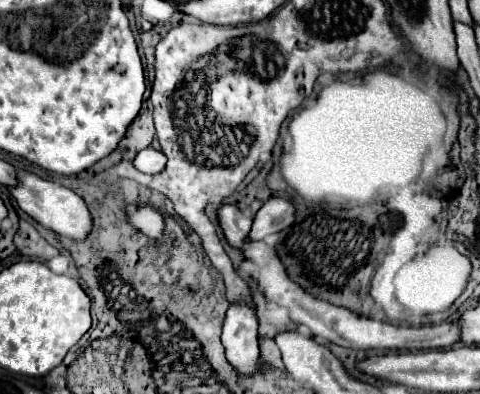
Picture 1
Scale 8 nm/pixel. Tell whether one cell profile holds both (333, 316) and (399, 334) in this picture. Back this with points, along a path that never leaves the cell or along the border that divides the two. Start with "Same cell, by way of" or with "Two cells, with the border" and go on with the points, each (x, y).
Same cell, by way of (365, 338)

